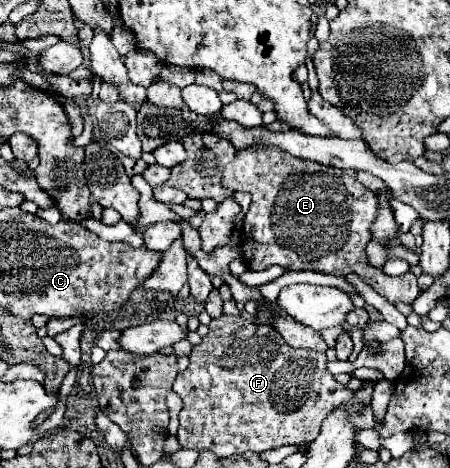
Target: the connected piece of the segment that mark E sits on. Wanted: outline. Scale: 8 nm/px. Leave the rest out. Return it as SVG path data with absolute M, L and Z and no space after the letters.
M246 147L224 169L222 185L252 195L242 223L242 251L252 271L282 265L292 271L312 269L330 275L356 273L390 303L408 303L422 293L414 273L390 276L366 263L364 247L378 213L378 199L354 179L354 171L298 159L280 147Z

